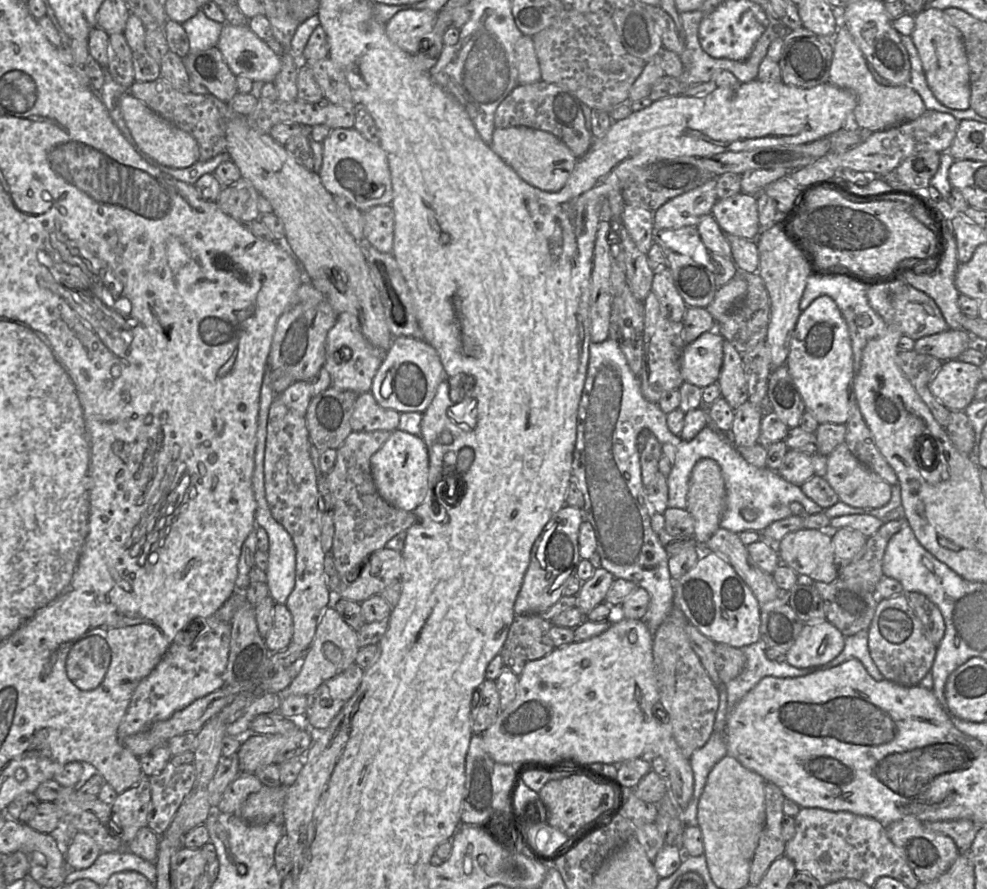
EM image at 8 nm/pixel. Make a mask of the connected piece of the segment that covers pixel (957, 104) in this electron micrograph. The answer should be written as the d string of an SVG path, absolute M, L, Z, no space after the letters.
M925 8L915 15L911 38L922 61L928 86L937 100L948 108L969 109L970 70L961 32L949 23L942 10Z

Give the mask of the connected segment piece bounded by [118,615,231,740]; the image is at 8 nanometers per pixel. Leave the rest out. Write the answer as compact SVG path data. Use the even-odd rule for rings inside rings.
M214 615L197 618L181 630L168 647L166 653L151 671L136 686L128 708L118 727L118 737L123 738L142 732L153 723L170 718L198 698L224 687L224 674L227 667L231 639L231 624Z

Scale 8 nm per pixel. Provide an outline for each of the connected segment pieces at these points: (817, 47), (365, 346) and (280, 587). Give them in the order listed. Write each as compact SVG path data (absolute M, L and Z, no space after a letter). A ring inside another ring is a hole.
M803 26L783 38L778 62L781 82L800 88L812 88L829 82L833 56L832 39L815 35Z
M341 313L326 337L324 368L331 377L331 386L340 390L350 390L358 395L370 392L373 378L382 364L387 351L372 345L363 335L356 315Z
M269 364L263 378L260 408L258 414L258 428L256 435L256 448L254 453L254 469L252 474L252 488L256 500L255 522L256 526L264 528L268 534L269 549L268 549L268 567L265 571L267 576L267 585L269 588L269 596L276 604L285 604L287 598L295 585L296 567L295 567L295 545L291 535L287 530L279 524L272 516L268 502L266 500L265 484L264 484L264 455L267 437L267 423L270 406L276 396L271 387L271 369Z

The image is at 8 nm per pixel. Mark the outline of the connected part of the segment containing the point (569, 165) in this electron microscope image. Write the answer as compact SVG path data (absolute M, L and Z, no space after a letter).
M526 126L496 127L491 148L521 179L547 192L557 192L563 188L578 160L553 134Z

